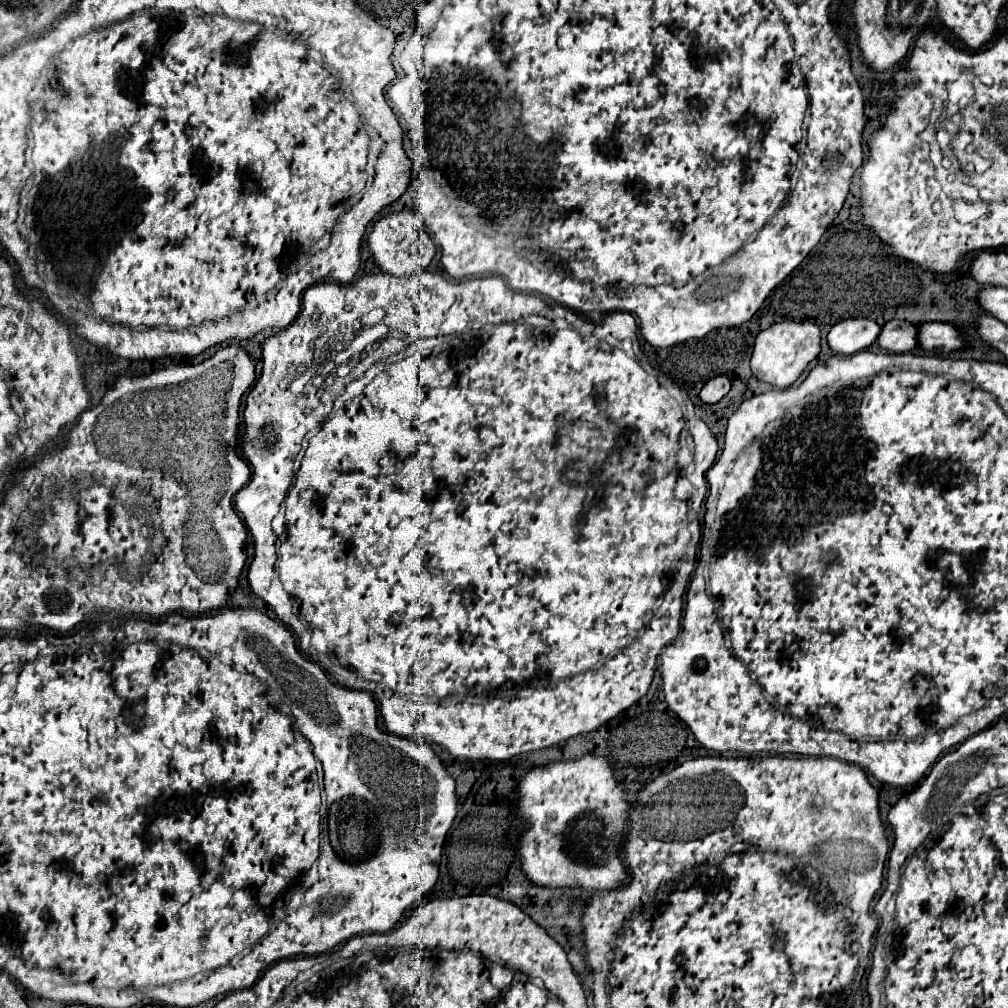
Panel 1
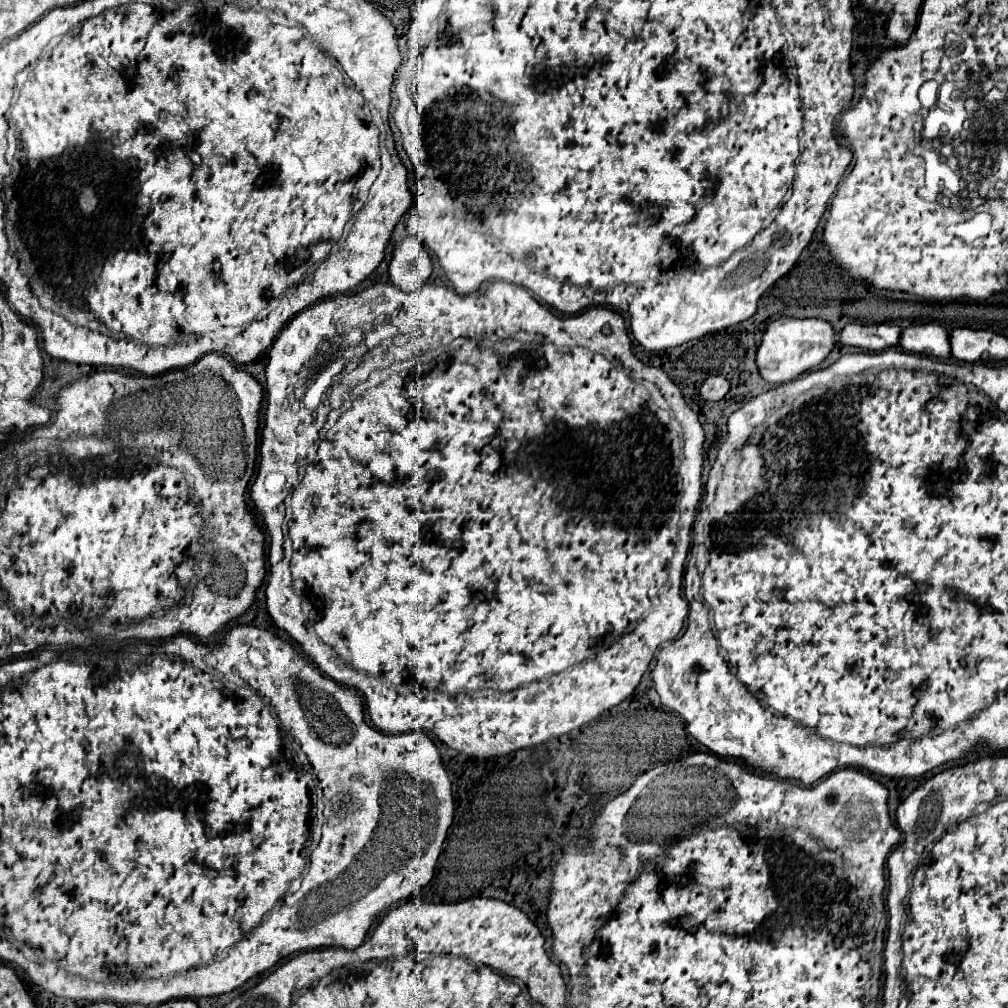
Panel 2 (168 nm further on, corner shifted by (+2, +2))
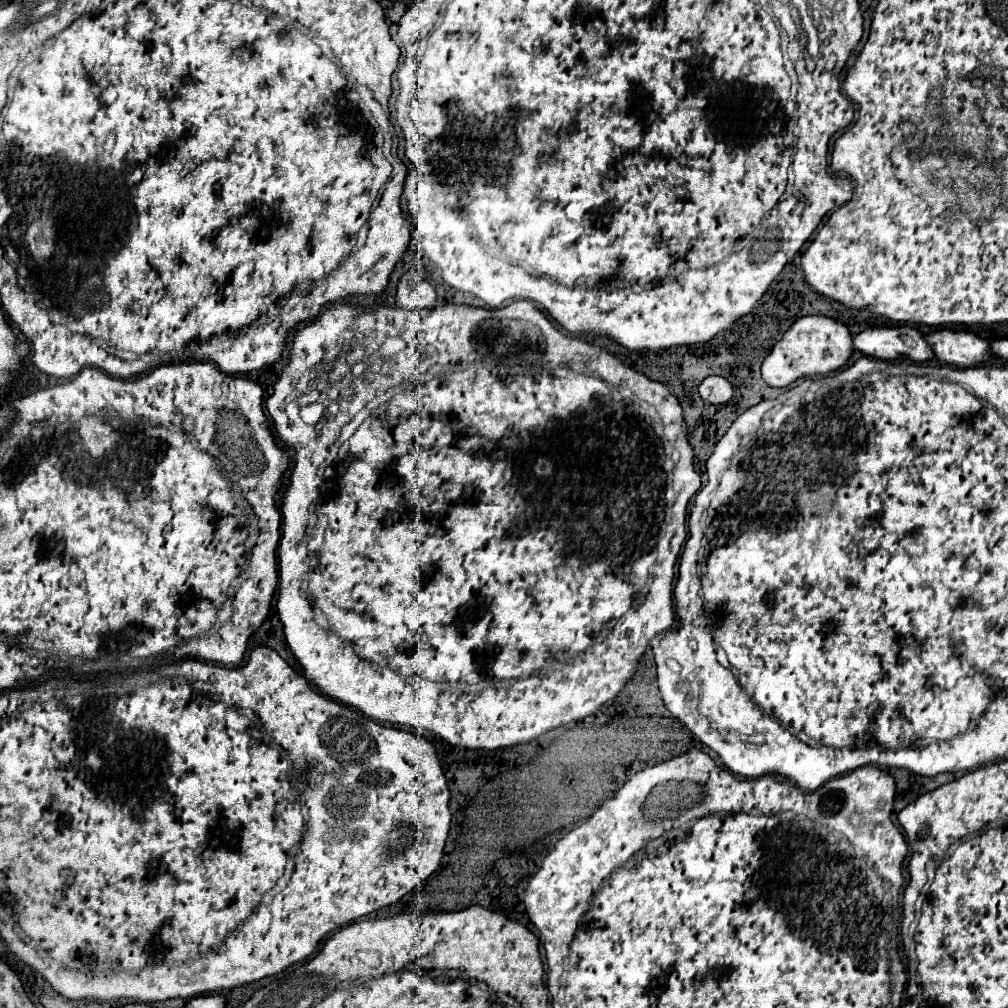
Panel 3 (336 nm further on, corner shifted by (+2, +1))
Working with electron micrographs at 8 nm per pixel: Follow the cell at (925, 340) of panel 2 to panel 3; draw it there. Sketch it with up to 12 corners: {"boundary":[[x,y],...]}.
{"boundary":[[964,330],[926,336],[936,358],[976,366],[994,358],[990,342]]}

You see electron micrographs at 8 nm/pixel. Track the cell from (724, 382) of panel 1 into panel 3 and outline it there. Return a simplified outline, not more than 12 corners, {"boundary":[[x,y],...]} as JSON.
{"boundary":[[708,376],[698,386],[704,402],[718,406],[732,398],[732,384]]}

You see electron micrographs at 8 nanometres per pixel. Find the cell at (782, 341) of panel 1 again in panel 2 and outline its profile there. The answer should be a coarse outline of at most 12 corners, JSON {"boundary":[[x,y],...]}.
{"boundary":[[780,317],[756,351],[764,381],[782,385],[836,343],[822,319]]}

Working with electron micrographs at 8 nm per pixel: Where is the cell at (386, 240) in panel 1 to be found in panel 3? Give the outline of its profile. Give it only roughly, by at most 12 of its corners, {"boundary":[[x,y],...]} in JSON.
{"boundary":[[416,270],[398,284],[396,306],[430,310],[438,296]]}

